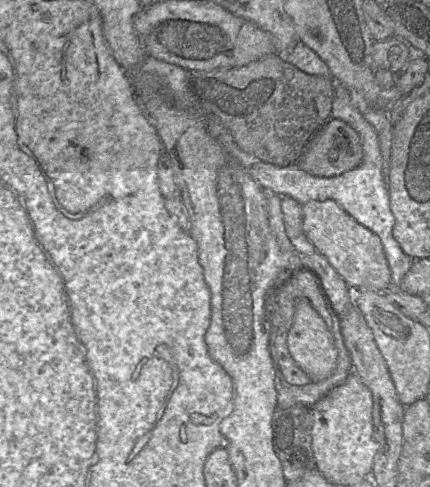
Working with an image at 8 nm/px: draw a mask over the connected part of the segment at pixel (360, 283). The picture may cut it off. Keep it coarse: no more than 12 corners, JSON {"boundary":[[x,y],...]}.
{"boundary":[[335,201],[302,204],[303,231],[353,291],[385,292],[380,238]]}

